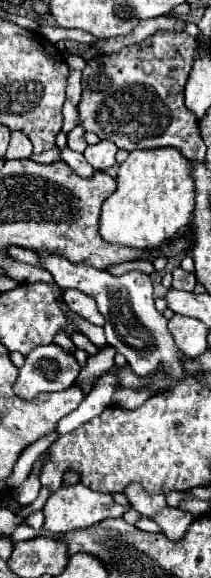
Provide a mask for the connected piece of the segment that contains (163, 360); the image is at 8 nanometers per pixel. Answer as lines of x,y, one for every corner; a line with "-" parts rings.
35,250
35,254
39,256
41,266
47,272
51,272
51,276
59,288
79,290
79,292
85,292
87,296
95,298
97,308
105,316
103,328
105,328
107,344
125,356
129,368
137,376
147,378
147,376
167,374
175,380
185,380
191,376
183,370
185,354
179,350
173,336
169,334
167,320
163,318
161,312
155,310
153,282
145,272
133,270
133,272
125,272
121,276
113,276
107,270
97,270
87,264
71,264
67,258
61,258
47,250

